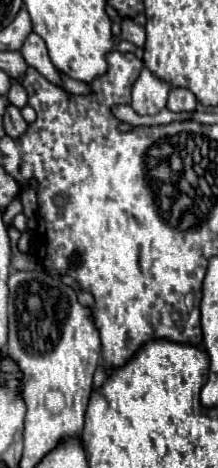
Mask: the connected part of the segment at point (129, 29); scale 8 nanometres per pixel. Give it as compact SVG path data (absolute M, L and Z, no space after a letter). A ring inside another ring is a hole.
M125 19L121 25L121 37L119 39L127 39L127 41L135 43L137 47L145 47L145 29L139 27L137 23L133 23L131 19Z

